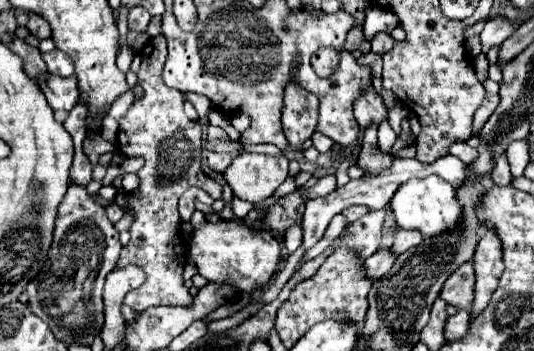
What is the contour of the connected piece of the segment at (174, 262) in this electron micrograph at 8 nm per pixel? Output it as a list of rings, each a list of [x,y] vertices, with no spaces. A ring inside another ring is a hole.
[[[162,34],[150,38],[140,50],[140,56],[142,64],[138,70],[138,86],[144,90],[144,96],[134,100],[118,126],[118,150],[126,158],[144,158],[144,166],[138,172],[140,186],[128,194],[126,204],[126,214],[134,216],[130,226],[132,238],[126,246],[122,246],[122,254],[116,264],[116,268],[136,264],[146,274],[146,282],[128,292],[124,298],[124,304],[128,304],[134,312],[160,304],[188,306],[192,302],[192,296],[182,280],[184,264],[180,264],[180,260],[186,254],[186,242],[180,234],[182,220],[178,214],[178,198],[190,186],[206,190],[214,200],[218,200],[222,194],[222,186],[202,172],[200,124],[186,118],[182,92],[166,86],[162,80],[166,38]]]

